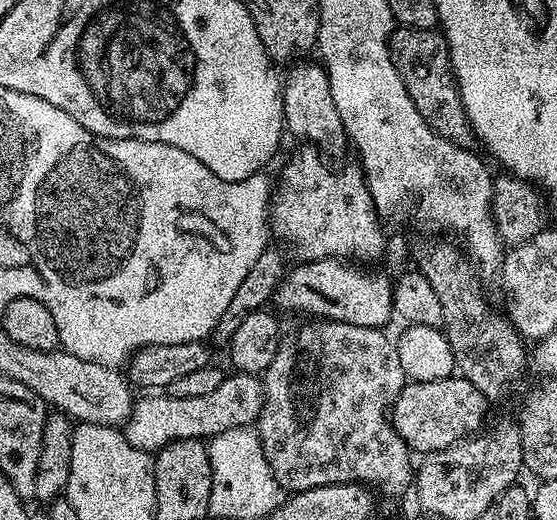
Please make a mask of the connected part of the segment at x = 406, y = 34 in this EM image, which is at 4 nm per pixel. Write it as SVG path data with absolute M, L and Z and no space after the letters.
M396 26L391 32L391 60L401 73L401 81L417 105L417 113L441 137L453 145L468 149L476 146L475 131L463 108L459 96L459 87L455 84L455 75L451 71L451 54L447 52L447 41L438 30L417 29L416 27Z

